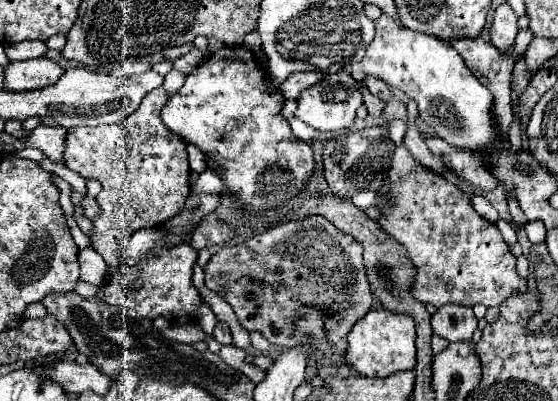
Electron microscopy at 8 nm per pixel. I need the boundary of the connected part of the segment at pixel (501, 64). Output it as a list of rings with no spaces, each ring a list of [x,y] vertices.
[[[520,29],[518,31],[518,37],[516,37],[516,47],[512,53],[508,55],[500,55],[500,51],[486,43],[482,37],[476,37],[476,39],[458,39],[458,41],[450,41],[450,45],[462,55],[462,59],[466,61],[466,67],[480,79],[480,83],[492,93],[494,101],[492,101],[492,113],[494,113],[494,125],[498,129],[498,135],[500,137],[508,137],[508,129],[512,125],[512,97],[510,97],[510,75],[512,75],[512,67],[514,67],[514,61],[518,55],[522,55],[526,51],[526,47],[530,45],[532,39],[534,39],[534,33],[530,29]]]

